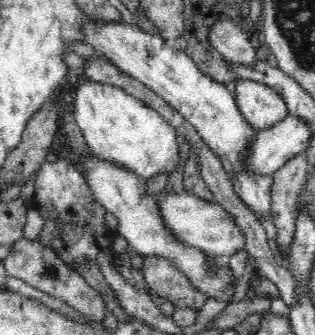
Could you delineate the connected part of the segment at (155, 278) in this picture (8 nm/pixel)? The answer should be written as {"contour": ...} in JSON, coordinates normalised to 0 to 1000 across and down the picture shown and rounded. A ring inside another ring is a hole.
{"contour":[[[454,764],[444,812],[476,866],[571,919],[638,922],[660,893],[530,770]]]}

